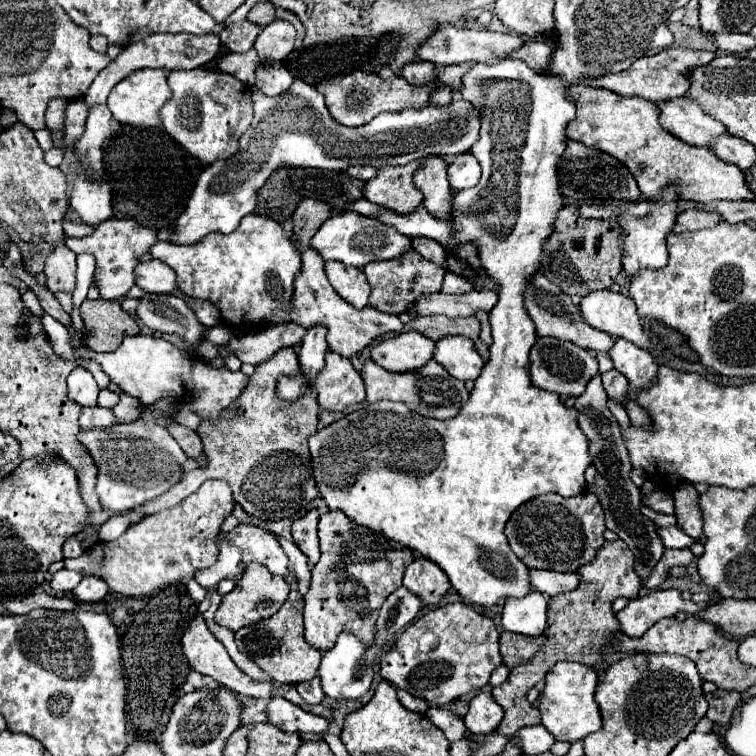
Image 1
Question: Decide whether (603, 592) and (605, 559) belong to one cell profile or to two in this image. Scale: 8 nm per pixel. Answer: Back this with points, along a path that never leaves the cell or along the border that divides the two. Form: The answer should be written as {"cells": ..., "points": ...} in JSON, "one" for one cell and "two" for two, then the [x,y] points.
{"cells":"one","points":[[605,591]]}

